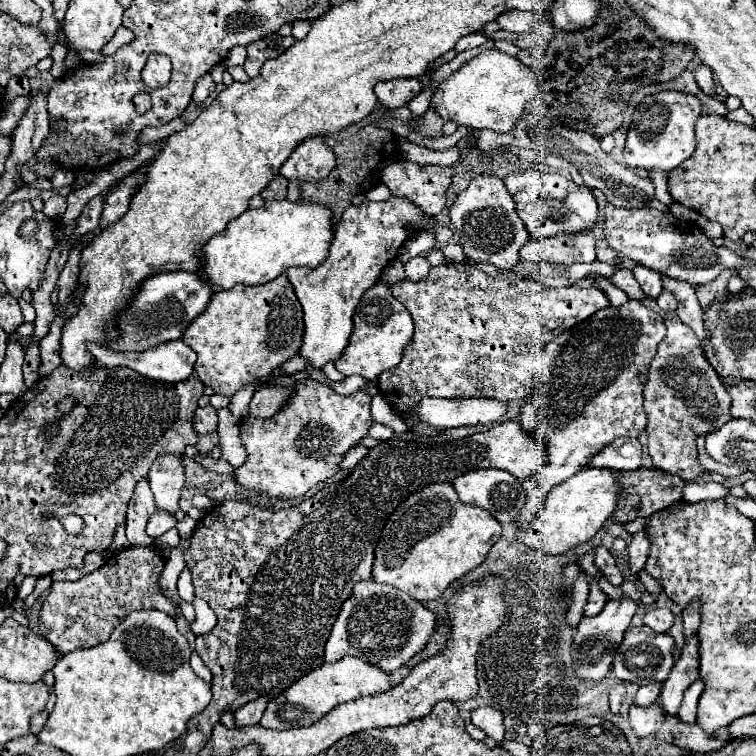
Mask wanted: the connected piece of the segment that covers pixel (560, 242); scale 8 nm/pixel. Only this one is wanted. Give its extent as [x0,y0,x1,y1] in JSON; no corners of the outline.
[520,231,596,263]

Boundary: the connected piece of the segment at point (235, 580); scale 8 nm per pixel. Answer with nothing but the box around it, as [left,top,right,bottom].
[184,421,546,743]

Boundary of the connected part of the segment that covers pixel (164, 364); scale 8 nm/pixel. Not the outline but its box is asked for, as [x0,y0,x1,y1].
[88,341,196,383]

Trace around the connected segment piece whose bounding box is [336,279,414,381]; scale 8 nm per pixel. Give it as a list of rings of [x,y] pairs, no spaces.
[[[380,279],[374,287],[370,287],[362,295],[354,311],[354,331],[350,335],[348,347],[344,349],[342,357],[336,361],[336,369],[344,377],[362,375],[364,379],[376,381],[382,371],[392,369],[400,363],[402,349],[412,339],[412,333],[414,333],[412,317],[408,315],[406,307],[392,295],[390,285]]]

